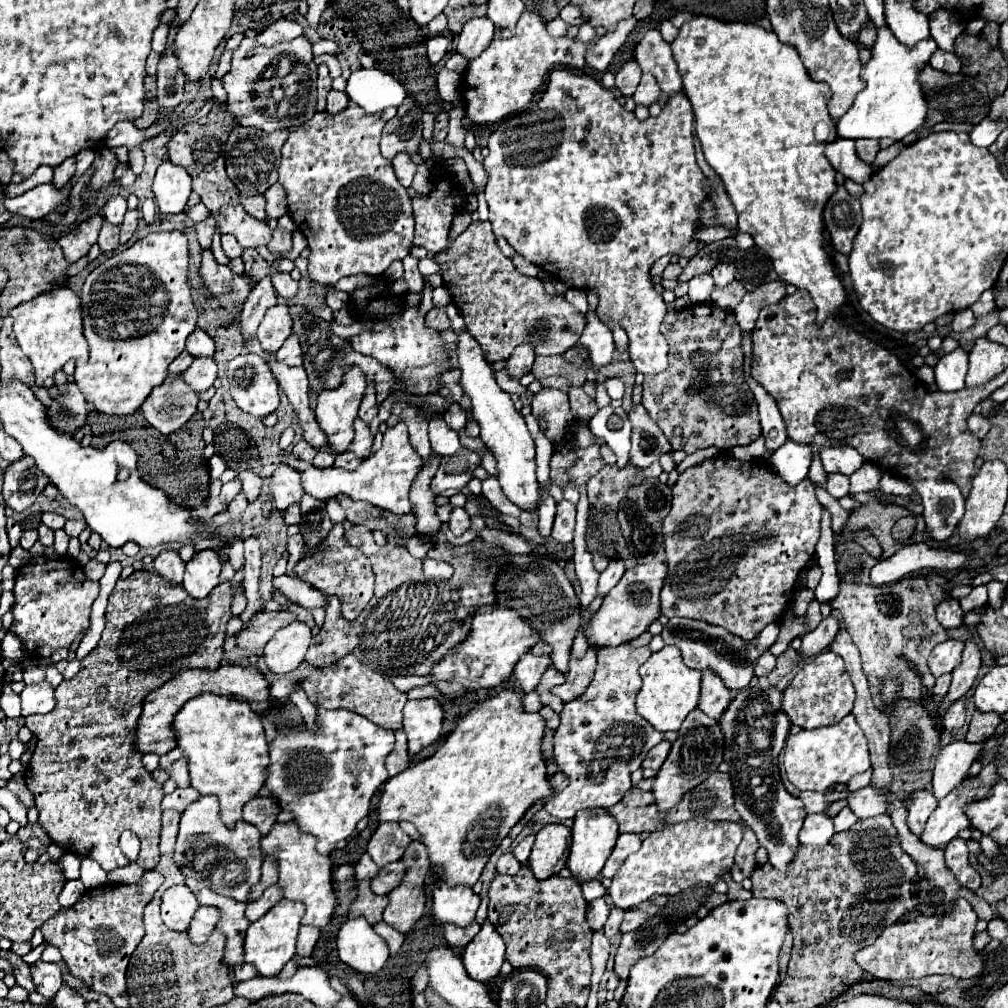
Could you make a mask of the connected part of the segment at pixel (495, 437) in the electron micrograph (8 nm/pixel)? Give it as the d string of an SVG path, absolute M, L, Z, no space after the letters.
M467 330L457 332L457 360L459 360L459 370L461 370L459 384L463 388L463 394L471 400L473 418L477 420L481 428L481 440L495 456L499 482L501 482L505 496L519 508L533 510L539 498L537 478L535 478L535 444L525 426L523 416L515 410L511 396L497 386L489 362L483 360L477 340Z

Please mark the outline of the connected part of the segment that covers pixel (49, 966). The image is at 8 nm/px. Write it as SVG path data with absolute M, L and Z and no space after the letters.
M37 960L35 964L31 964L31 976L33 976L35 990L45 998L53 998L55 992L63 984L61 982L61 968L55 962Z

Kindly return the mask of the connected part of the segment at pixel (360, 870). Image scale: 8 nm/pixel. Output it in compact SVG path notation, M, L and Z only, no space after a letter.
M365 852L365 854L359 858L359 862L355 864L355 878L357 878L357 880L365 880L365 878L371 880L377 870L379 870L379 868L373 864L371 856Z

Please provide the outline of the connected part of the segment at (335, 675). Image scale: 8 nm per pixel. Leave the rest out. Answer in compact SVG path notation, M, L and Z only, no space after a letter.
M353 654L339 658L335 664L327 668L311 670L309 676L301 680L301 688L311 700L311 704L315 704L317 708L349 708L371 718L375 724L383 728L389 730L401 728L401 720L403 720L401 710L403 704L407 702L403 700L403 692L397 690L385 676L361 664Z

